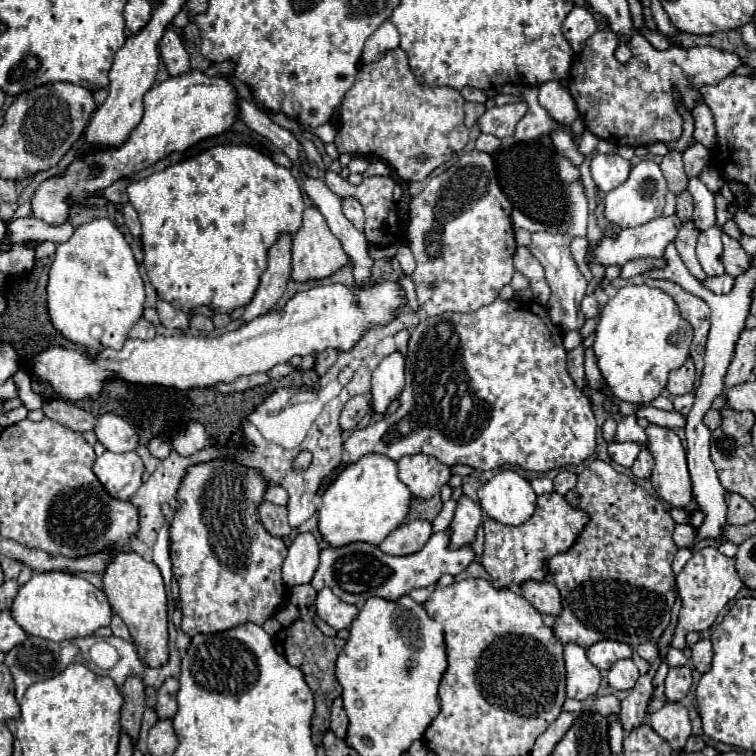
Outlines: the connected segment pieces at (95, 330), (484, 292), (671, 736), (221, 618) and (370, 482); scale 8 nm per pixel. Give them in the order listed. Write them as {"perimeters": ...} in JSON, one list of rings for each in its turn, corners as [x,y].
{"perimeters":[[[[93,219],[91,223],[77,227],[69,241],[57,245],[55,261],[49,269],[47,307],[51,323],[57,327],[57,331],[61,331],[63,337],[91,349],[121,349],[129,329],[143,315],[143,303],[145,289],[137,271],[137,263],[133,259],[129,243],[125,241],[123,233],[117,229],[115,223],[111,223],[109,219]]],[[[469,151],[463,157],[459,157],[459,161],[453,167],[449,167],[445,173],[433,177],[427,183],[427,187],[417,197],[411,199],[411,203],[409,203],[409,225],[407,225],[407,245],[413,251],[415,261],[417,261],[417,269],[413,271],[411,279],[413,279],[415,289],[417,289],[419,307],[421,307],[421,311],[429,313],[427,317],[437,317],[437,315],[441,315],[445,311],[459,311],[459,313],[477,311],[479,307],[493,303],[497,299],[499,291],[503,289],[503,285],[507,285],[511,281],[511,277],[515,273],[515,269],[513,269],[513,255],[515,255],[515,247],[517,247],[515,237],[513,237],[513,227],[511,227],[511,209],[513,209],[511,201],[499,189],[499,183],[497,183],[497,177],[495,177],[495,169],[493,169],[493,159],[487,153],[481,153],[481,151]]],[[[665,703],[659,711],[649,715],[649,723],[657,735],[661,735],[673,751],[683,751],[689,735],[691,721],[689,713],[679,703]]],[[[211,461],[189,467],[177,495],[179,509],[171,523],[171,561],[173,575],[181,589],[181,631],[185,635],[219,633],[247,621],[263,625],[285,601],[287,589],[281,583],[281,567],[287,557],[287,547],[281,537],[273,537],[261,527],[257,515],[265,485],[265,479],[257,471],[231,461]]],[[[365,455],[357,463],[347,465],[333,481],[333,485],[325,491],[323,505],[319,509],[319,519],[317,519],[319,533],[331,547],[345,547],[357,541],[379,545],[405,519],[409,511],[409,501],[411,501],[411,493],[397,477],[397,463],[385,459],[383,455]]]]}

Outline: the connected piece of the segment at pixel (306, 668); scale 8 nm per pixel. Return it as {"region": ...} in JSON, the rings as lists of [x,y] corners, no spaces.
{"region":[[[295,621],[291,627],[285,627],[281,633],[281,649],[283,657],[287,659],[289,665],[297,667],[305,675],[305,683],[315,695],[315,713],[313,713],[313,743],[321,745],[325,733],[329,731],[329,715],[331,715],[331,703],[341,695],[341,685],[337,683],[335,677],[335,659],[337,659],[337,649],[335,641],[331,637],[325,637],[315,623],[305,623],[305,621]]]}

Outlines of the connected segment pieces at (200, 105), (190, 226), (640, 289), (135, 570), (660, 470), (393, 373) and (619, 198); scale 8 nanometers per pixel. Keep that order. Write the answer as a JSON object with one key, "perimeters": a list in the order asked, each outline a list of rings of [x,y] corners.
{"perimeters":[[[[195,69],[177,77],[169,77],[145,93],[145,115],[119,149],[85,153],[69,165],[63,177],[47,179],[37,187],[35,197],[31,199],[33,215],[45,219],[45,223],[63,223],[69,217],[69,207],[65,205],[67,197],[73,197],[79,203],[103,205],[105,199],[95,197],[99,189],[109,187],[123,175],[143,171],[173,151],[185,151],[201,139],[227,131],[239,115],[239,101],[241,99],[235,85],[225,77],[207,77],[203,71]]],[[[217,145],[217,147],[211,147],[209,151],[201,153],[199,157],[179,161],[179,163],[175,163],[175,165],[171,165],[159,173],[153,173],[151,177],[129,183],[127,195],[129,195],[129,203],[135,207],[139,221],[141,221],[141,229],[143,229],[141,243],[143,243],[143,253],[145,253],[143,265],[147,269],[149,281],[153,283],[153,287],[161,299],[165,299],[167,303],[173,303],[173,307],[181,307],[181,311],[185,311],[185,313],[191,307],[199,307],[199,305],[211,305],[211,307],[215,307],[213,309],[215,313],[231,313],[235,307],[245,307],[253,299],[253,295],[259,287],[259,279],[267,269],[267,249],[277,241],[279,233],[283,233],[283,231],[295,233],[301,227],[301,215],[305,209],[303,193],[301,193],[299,183],[295,181],[293,173],[287,167],[273,163],[267,155],[259,153],[257,149],[253,149],[249,145]]],[[[627,285],[603,307],[595,327],[593,353],[609,391],[619,401],[645,405],[661,395],[669,371],[687,361],[689,339],[693,339],[693,329],[681,319],[677,305],[669,295],[647,285]]],[[[121,551],[113,557],[107,571],[103,573],[103,591],[109,597],[113,611],[129,627],[131,639],[137,645],[139,659],[149,667],[163,667],[169,661],[167,595],[157,565],[145,561],[133,551]]],[[[647,427],[647,437],[647,449],[655,459],[651,473],[655,493],[671,507],[685,509],[691,503],[693,493],[685,449],[679,437],[667,427]]],[[[393,353],[385,357],[379,367],[373,371],[371,379],[371,411],[377,417],[383,417],[387,413],[387,407],[391,401],[397,399],[397,395],[403,391],[405,377],[403,377],[405,361],[401,353]]],[[[645,159],[631,167],[631,173],[623,185],[619,185],[617,189],[609,191],[603,197],[603,217],[607,219],[609,225],[619,227],[619,229],[643,225],[655,217],[661,217],[667,191],[669,189],[667,189],[667,183],[665,183],[665,177],[661,173],[659,165],[651,159]]]]}

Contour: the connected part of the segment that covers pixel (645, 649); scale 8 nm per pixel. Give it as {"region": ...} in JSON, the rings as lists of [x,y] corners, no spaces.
{"region":[[[641,643],[639,647],[637,647],[637,653],[639,653],[639,657],[641,659],[645,659],[645,661],[649,661],[649,663],[653,663],[657,657],[659,657],[659,653],[657,653],[657,645],[655,643]]]}

